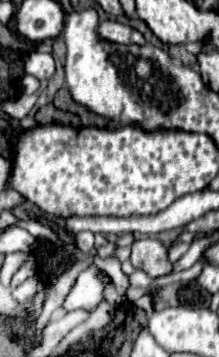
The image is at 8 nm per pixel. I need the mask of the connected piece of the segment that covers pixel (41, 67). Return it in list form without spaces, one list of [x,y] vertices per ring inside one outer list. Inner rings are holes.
[[[30,53],[26,59],[26,73],[40,81],[48,81],[56,71],[54,57],[50,53]]]

